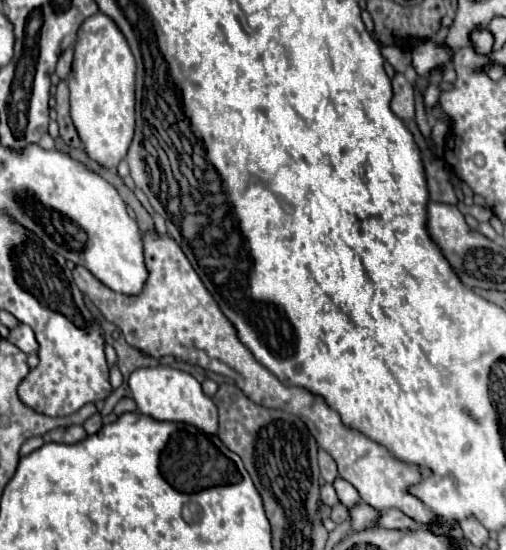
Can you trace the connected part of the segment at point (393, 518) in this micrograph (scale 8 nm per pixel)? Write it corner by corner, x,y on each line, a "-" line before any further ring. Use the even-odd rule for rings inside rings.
385,510
385,512
381,514
379,526
381,526
381,528
411,528
411,530
431,528
431,526
423,526
423,524
415,522
413,518
407,518
407,514
403,514
401,510

